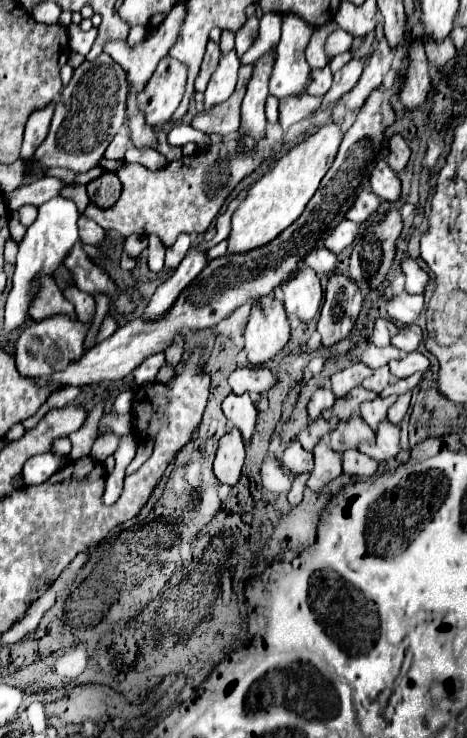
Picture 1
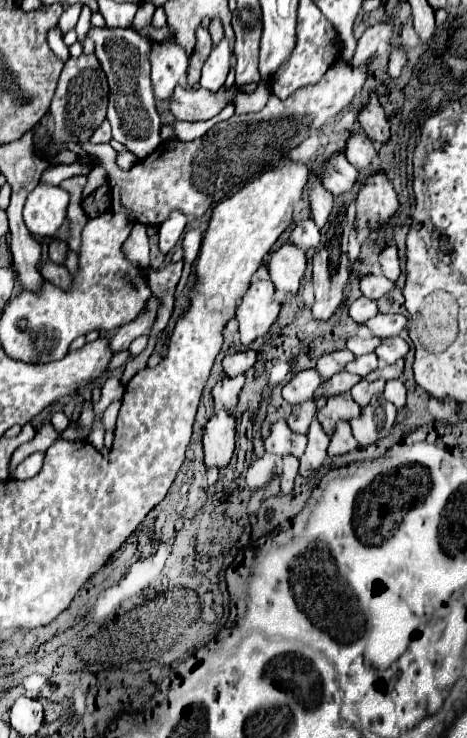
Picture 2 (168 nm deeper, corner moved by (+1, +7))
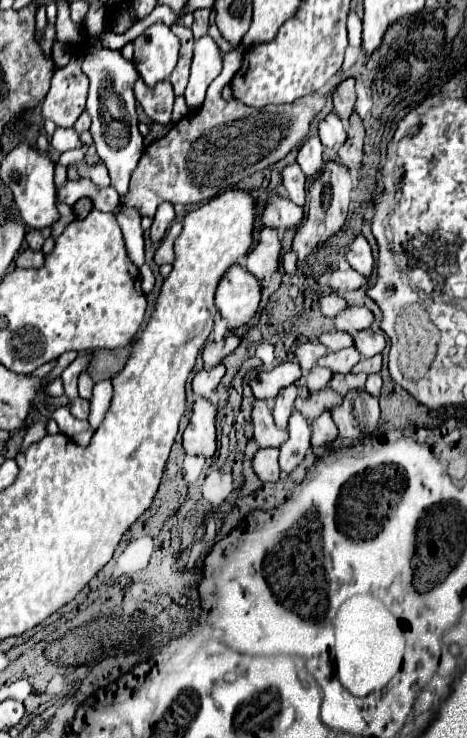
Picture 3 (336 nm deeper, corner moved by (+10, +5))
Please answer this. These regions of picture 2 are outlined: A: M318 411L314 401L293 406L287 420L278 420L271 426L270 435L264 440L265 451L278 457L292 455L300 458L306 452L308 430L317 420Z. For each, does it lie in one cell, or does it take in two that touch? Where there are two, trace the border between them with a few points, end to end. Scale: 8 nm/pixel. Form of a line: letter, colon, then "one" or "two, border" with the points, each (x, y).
A: two, border (287, 420), (287, 425), (294, 432), (306, 435)

